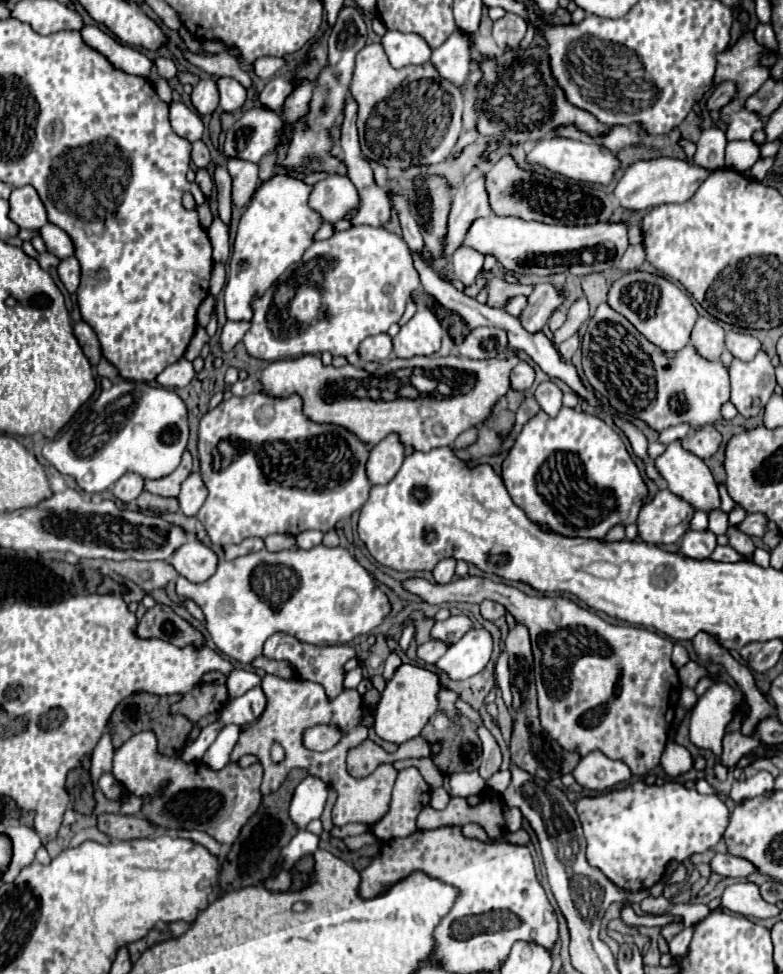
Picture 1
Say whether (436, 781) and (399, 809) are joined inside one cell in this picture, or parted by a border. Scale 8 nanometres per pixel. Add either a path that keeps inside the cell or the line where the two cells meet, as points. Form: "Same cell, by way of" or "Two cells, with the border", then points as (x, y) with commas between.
Two cells, with the border (399, 771), (409, 767), (417, 768), (424, 777), (424, 780), (430, 785), (431, 790)

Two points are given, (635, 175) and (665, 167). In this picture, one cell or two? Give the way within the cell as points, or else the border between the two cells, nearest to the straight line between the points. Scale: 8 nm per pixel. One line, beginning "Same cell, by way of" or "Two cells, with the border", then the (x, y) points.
Same cell, by way of (650, 173)

